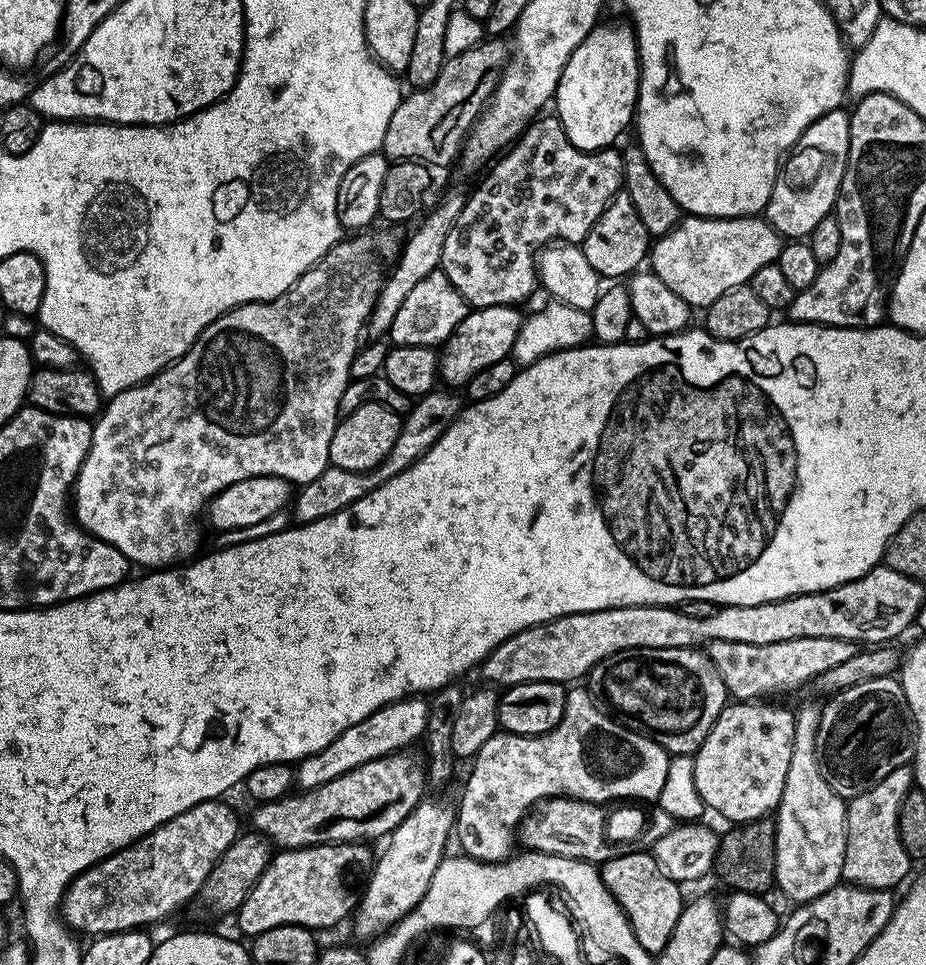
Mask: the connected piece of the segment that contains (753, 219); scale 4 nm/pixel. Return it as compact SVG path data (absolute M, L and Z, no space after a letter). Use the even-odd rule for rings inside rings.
M688 214L670 234L651 245L650 270L693 309L705 310L727 291L747 285L762 266L775 264L784 245L780 233L759 215L705 218Z

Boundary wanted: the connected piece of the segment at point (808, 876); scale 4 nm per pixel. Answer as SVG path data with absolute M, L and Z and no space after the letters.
M804 704L796 712L794 750L790 754L790 770L786 770L786 786L782 790L776 822L776 879L775 887L789 896L792 902L805 902L818 898L842 880L842 858L846 854L846 814L848 806L826 782L816 756L816 735L820 725L820 708Z

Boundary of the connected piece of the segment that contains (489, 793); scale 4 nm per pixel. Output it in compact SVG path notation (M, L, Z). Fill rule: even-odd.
M580 686L568 688L566 710L562 714L562 722L558 722L554 730L541 736L519 736L500 730L488 739L482 750L476 752L456 810L454 840L455 843L460 843L459 851L463 855L471 860L484 860L488 864L507 860L514 852L512 840L514 844L514 833L520 827L520 819L540 801L555 796L588 800L592 804L602 805L607 805L608 800L659 801L662 785L666 783L670 753L651 735L643 731L635 732L634 729L611 720L595 704L597 701L587 687L576 687Z

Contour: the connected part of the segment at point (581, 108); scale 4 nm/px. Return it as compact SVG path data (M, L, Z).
M605 22L597 23L590 34L586 34L586 38L578 46L578 50L574 50L574 54L570 54L570 62L566 62L566 66L562 70L562 78L556 87L554 97L554 115L559 118L560 124L564 127L566 138L576 148L581 148L584 152L599 152L602 148L611 148L617 142L616 139L623 134L624 131L629 131L630 125L633 123L636 115L636 98L638 95L638 85L640 83L640 61L638 59L638 49L636 46L636 33L631 23L625 24L604 24Z

